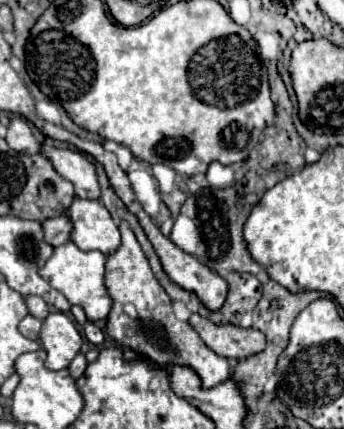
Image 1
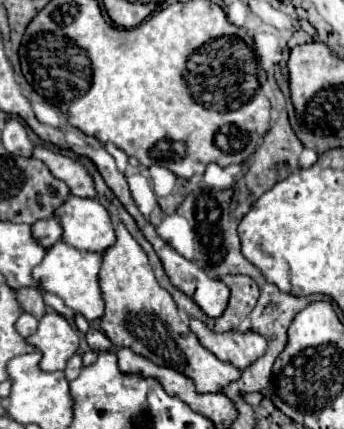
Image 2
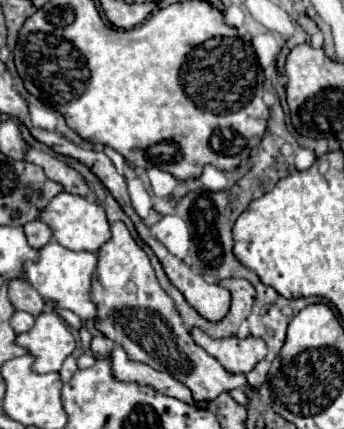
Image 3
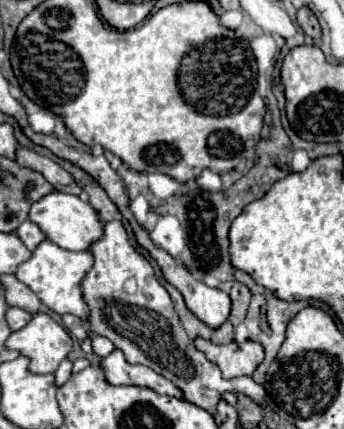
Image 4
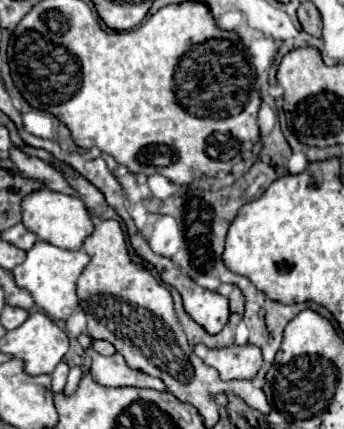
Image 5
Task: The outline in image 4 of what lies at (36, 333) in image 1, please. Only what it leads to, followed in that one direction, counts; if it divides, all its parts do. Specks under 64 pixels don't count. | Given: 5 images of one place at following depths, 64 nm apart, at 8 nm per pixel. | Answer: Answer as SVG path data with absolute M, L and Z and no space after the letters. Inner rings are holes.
M10 308L8 314L6 314L6 322L12 330L24 328L24 324L28 324L28 320L32 320L32 316L26 310L20 310L20 308Z

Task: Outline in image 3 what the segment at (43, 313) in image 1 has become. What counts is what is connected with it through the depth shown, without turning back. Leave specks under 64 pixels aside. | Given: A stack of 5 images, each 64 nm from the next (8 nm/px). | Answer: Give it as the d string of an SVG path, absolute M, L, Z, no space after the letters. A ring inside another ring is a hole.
M12 280L8 284L8 296L10 296L12 304L18 310L24 310L24 312L32 314L34 318L42 314L44 300L42 300L42 296L28 282L24 282L24 280Z

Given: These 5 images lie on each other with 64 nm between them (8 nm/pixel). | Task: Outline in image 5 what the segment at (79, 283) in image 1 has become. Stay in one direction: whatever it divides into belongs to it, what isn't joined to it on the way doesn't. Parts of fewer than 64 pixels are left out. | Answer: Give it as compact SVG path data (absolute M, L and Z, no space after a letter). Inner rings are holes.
M38 240L34 244L32 250L28 250L28 256L22 264L18 264L12 274L14 274L14 280L20 288L26 288L36 306L40 306L50 318L54 320L66 320L70 316L70 312L80 312L80 300L76 296L76 280L80 276L80 272L86 268L90 256L76 250L64 250L64 248L58 248L54 244L48 244L44 240Z

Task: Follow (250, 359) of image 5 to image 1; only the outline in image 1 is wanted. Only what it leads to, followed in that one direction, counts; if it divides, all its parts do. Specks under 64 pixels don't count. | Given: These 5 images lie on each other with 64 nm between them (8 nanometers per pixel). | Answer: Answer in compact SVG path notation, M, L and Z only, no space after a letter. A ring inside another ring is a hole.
M192 314L188 322L218 356L232 356L242 360L262 352L266 346L266 336L256 328L242 328L234 324L218 326L196 314Z

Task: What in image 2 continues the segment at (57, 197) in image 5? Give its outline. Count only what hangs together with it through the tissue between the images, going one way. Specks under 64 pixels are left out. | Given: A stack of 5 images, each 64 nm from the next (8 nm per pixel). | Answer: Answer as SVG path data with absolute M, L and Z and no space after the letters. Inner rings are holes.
M70 196L56 210L56 216L64 228L62 240L78 250L102 254L116 242L114 224L98 200Z

